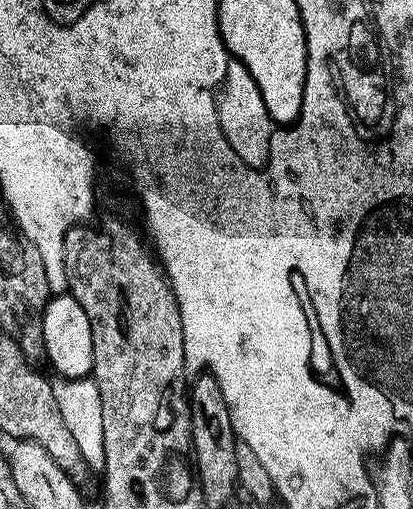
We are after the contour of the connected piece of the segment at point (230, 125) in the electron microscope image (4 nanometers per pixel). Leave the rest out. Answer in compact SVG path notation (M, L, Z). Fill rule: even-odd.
M229 63L215 99L220 129L231 149L249 169L259 169L263 162L265 137L271 135L271 127L275 123L270 119L268 102L259 91L257 81L251 79L250 72L241 63Z

